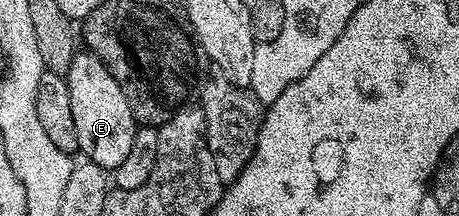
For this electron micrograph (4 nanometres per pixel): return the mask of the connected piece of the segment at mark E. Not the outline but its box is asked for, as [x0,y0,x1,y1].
[65,50,139,169]

